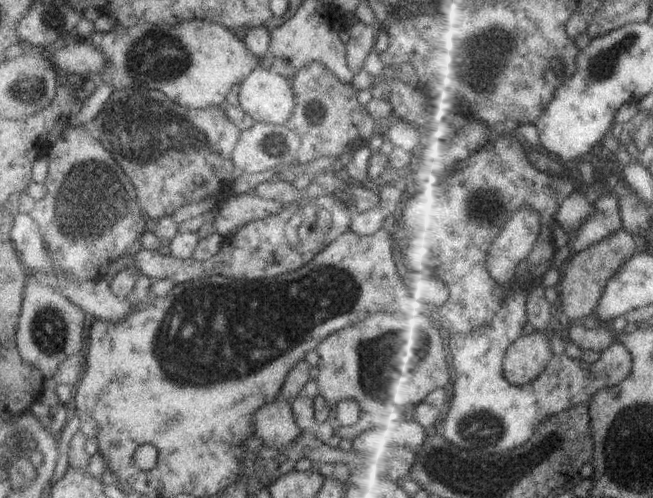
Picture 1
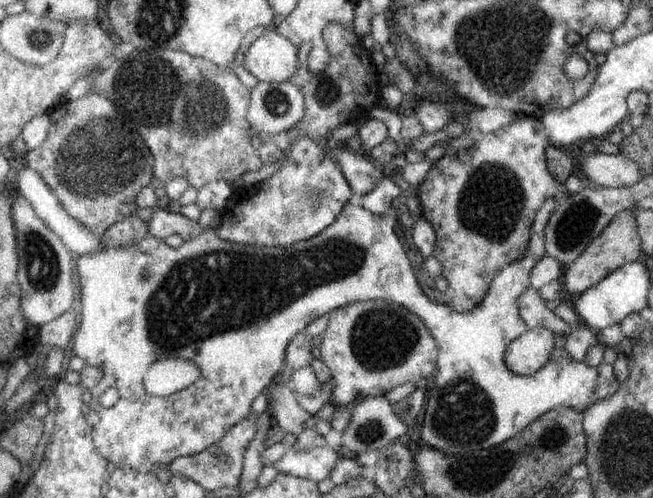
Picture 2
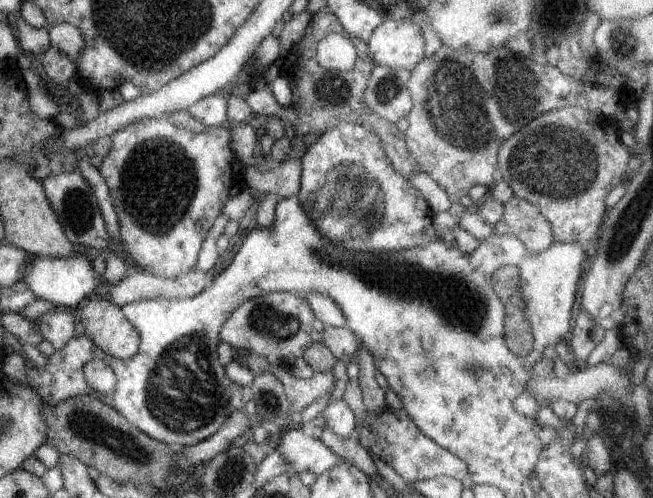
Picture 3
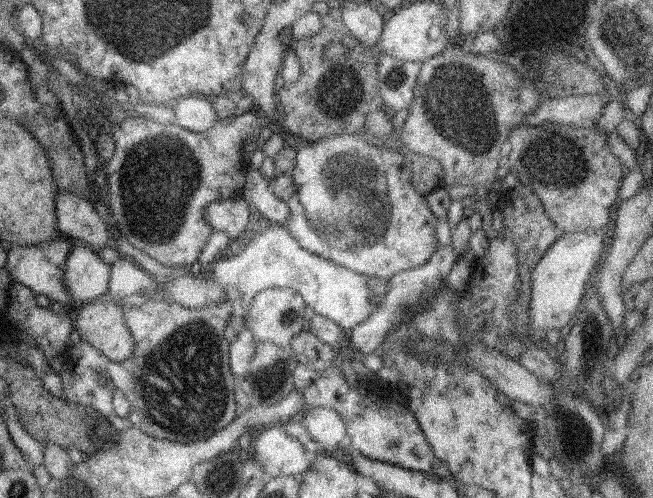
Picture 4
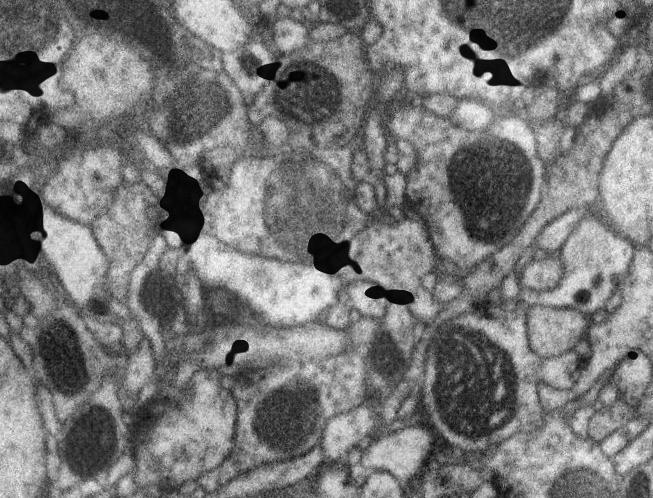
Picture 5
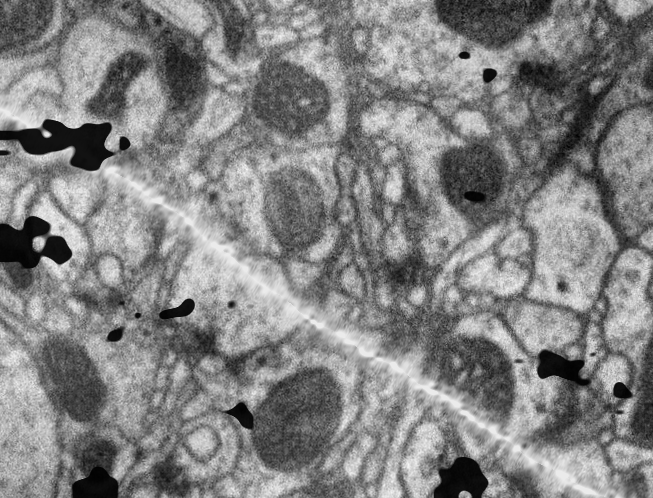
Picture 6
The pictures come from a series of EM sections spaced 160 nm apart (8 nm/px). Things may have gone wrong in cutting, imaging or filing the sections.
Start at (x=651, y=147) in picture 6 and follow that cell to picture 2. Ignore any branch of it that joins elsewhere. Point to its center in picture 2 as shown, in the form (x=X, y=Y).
(x=621, y=245)

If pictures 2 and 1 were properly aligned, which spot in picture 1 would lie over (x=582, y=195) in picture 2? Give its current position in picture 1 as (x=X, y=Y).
(x=576, y=195)

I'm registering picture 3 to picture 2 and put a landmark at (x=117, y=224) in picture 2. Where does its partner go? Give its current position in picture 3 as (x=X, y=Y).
(x=533, y=224)

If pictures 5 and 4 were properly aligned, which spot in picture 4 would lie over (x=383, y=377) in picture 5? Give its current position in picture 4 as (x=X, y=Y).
(x=269, y=377)

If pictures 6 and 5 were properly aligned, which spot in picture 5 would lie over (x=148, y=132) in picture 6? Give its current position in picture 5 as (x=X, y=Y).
(x=161, y=133)

